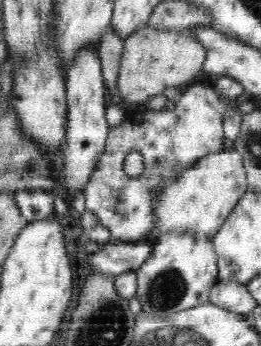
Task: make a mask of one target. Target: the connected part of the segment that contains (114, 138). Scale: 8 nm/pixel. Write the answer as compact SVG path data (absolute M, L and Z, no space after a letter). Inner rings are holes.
M193 84L180 92L180 99L171 111L146 110L140 112L136 108L127 113L123 121L110 128L105 149L98 166L95 169L87 187L84 190L86 209L94 213L99 223L109 230L113 242L142 241L150 234L155 218L153 218L153 203L156 191L166 183L179 176L186 168L193 167L197 161L207 154L224 149L226 137L224 134L224 115L228 107L226 99L222 98L211 86ZM138 151L143 155L143 172L138 177L129 178L123 170L127 153Z

